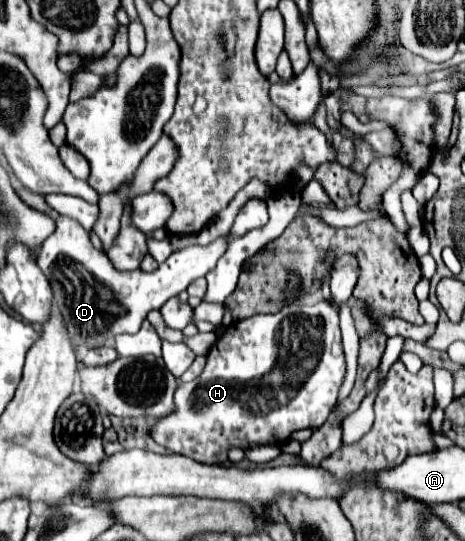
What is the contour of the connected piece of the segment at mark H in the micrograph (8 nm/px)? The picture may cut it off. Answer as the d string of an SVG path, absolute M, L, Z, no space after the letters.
M343 267L343 269L333 269L333 275L331 275L331 299L321 299L317 301L315 305L301 305L301 301L293 301L293 305L287 305L283 307L279 313L275 315L253 315L249 319L243 319L243 321L235 321L227 327L227 331L217 339L217 343L211 347L209 355L207 355L207 365L203 369L203 373L193 379L191 383L181 383L175 391L175 411L157 419L155 427L151 429L151 437L163 445L165 449L173 451L173 453L179 453L179 455L187 455L195 461L201 461L201 463L227 463L227 451L231 447L241 447L241 449L251 449L251 447L259 447L259 445L277 445L281 447L281 443L287 443L291 433L293 431L299 431L299 429L317 429L319 425L323 425L337 401L337 393L339 393L339 387L341 387L341 379L343 379L343 373L345 373L345 357L343 357L343 345L341 345L341 331L339 331L339 309L341 305L347 303L347 299L351 297L353 293L353 287L357 283L357 269L349 269L349 267Z

